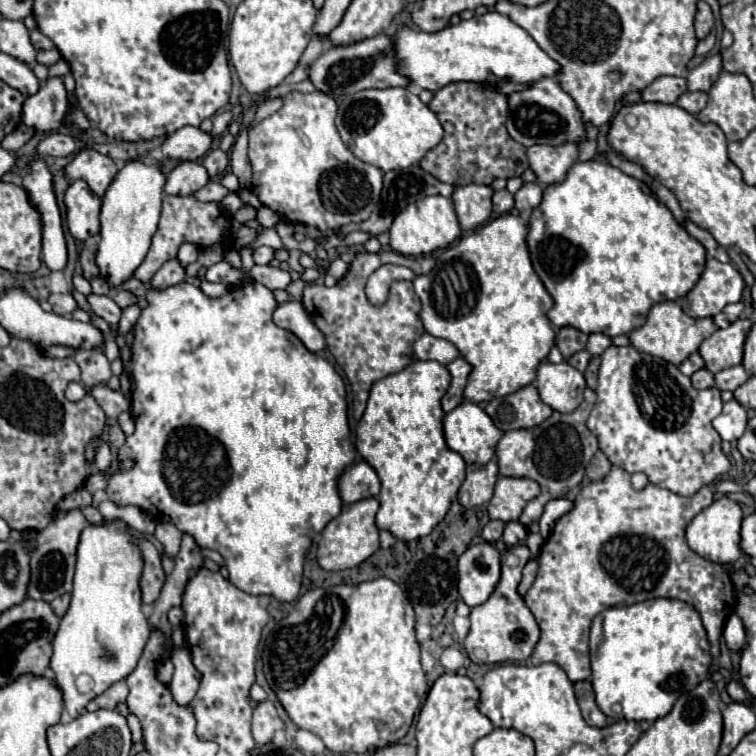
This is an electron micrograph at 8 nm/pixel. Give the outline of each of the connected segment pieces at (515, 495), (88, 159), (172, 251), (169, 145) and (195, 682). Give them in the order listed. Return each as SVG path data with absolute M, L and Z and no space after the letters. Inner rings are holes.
M499 477L495 485L495 493L487 505L487 513L491 519L499 521L517 521L523 513L523 507L541 493L537 481L533 479L515 479L515 477Z
M81 149L75 157L63 167L63 175L69 181L83 179L93 193L103 197L109 181L117 175L117 165L111 157L101 155L95 149Z
M165 195L163 197L163 211L161 211L161 221L159 227L153 235L153 243L149 247L147 257L143 259L143 263L135 269L133 277L139 279L141 283L149 283L151 277L159 271L159 267L169 261L175 259L177 249L181 247L181 243L195 243L199 249L203 247L215 247L221 245L225 241L225 237L229 237L229 229L227 229L229 217L225 215L225 211L221 209L219 203L201 203L195 197L181 197L181 195Z
M181 127L169 135L163 145L165 159L179 159L179 161L197 161L211 149L213 135L205 133L199 127Z
M187 647L173 649L171 661L175 665L175 673L173 673L173 679L169 683L169 689L179 705L189 705L199 689L201 673L195 669L195 665L191 661L191 653Z

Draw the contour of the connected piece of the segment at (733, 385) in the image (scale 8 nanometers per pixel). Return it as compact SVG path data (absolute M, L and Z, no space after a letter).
M735 365L735 367L727 367L723 371L719 371L715 375L715 387L717 389L729 389L735 391L739 385L743 385L749 379L749 373L745 371L743 365Z

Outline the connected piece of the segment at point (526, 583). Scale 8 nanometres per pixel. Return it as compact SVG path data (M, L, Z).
M531 557L531 559L525 563L525 567L523 567L523 581L521 581L521 585L519 585L519 593L521 593L521 595L525 595L525 593L529 591L529 587L533 585L533 581L535 581L535 577L537 577L537 567L539 567L537 557Z

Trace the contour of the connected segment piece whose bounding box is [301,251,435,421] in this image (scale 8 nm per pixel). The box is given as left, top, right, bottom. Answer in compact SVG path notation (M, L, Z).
M395 251L355 253L349 263L349 271L341 281L337 281L335 287L309 283L303 291L303 301L301 301L303 307L311 313L317 329L323 333L329 351L333 353L339 367L345 371L349 379L351 393L353 393L353 415L357 421L365 411L373 381L405 369L413 359L413 341L417 341L421 333L425 333L423 323L419 319L421 301L417 295L393 293L389 295L389 301L385 305L371 305L367 301L365 283L369 275L387 263L409 267L415 275L421 275L433 269L435 259L431 255L405 257Z

